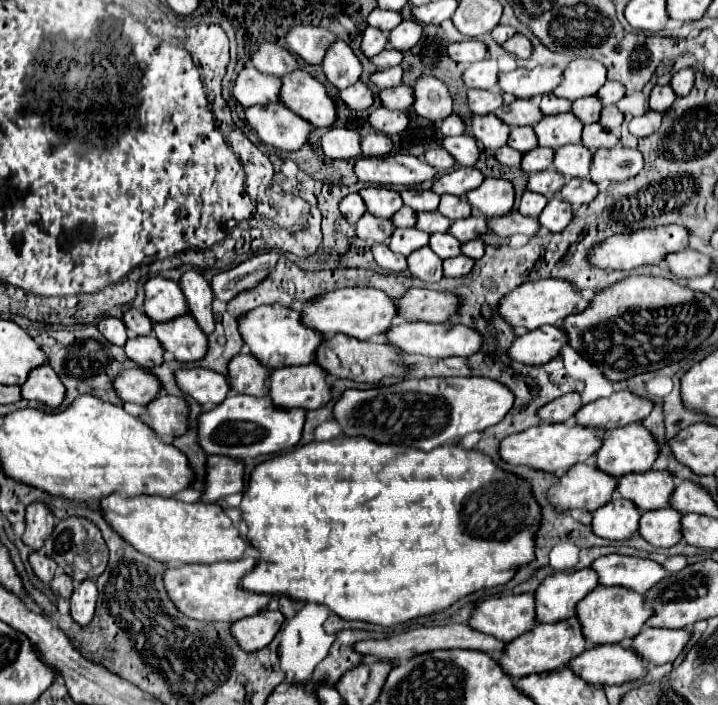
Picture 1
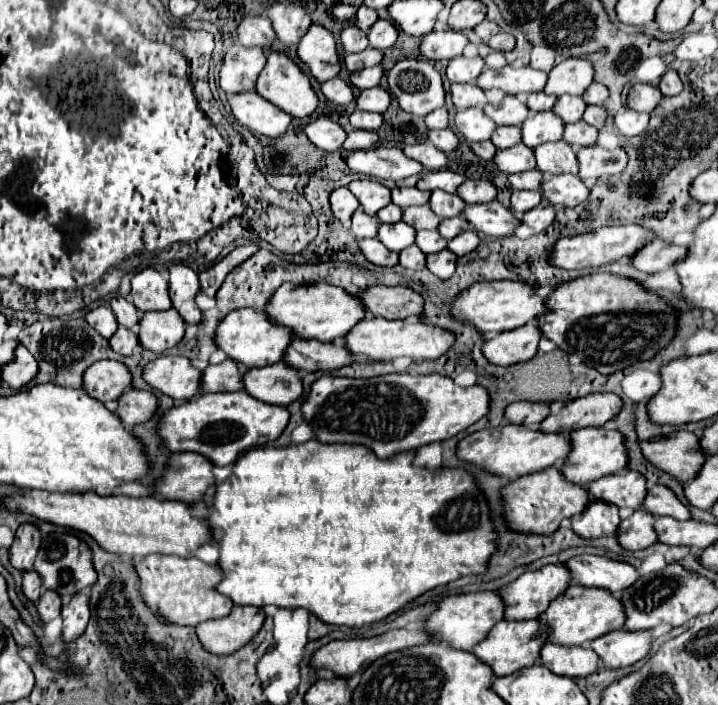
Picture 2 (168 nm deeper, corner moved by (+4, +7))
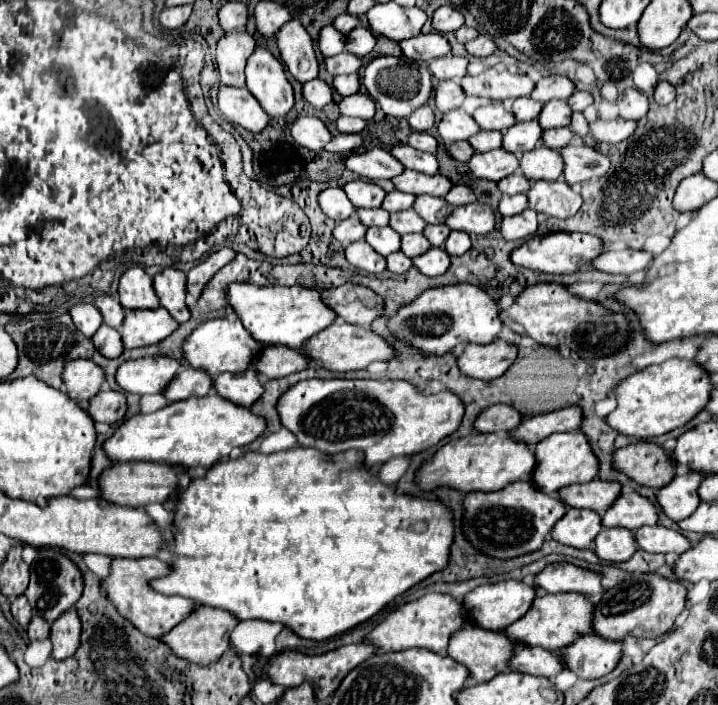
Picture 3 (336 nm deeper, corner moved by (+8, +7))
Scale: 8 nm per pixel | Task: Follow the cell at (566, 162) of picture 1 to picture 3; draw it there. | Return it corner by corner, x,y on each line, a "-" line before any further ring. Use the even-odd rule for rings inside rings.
538,146
530,152
524,152
524,156
520,158
520,170
530,182
558,180
564,172
564,160
558,150

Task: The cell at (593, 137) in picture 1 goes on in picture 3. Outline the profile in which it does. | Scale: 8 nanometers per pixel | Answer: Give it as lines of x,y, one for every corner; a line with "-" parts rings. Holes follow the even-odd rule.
552,128
552,130
546,130
542,136
544,146
548,146
552,150
560,150
560,148
568,146
572,138
574,138
574,132
570,128

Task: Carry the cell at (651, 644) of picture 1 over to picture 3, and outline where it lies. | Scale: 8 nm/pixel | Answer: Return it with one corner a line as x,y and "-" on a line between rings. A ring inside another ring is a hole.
586,634
570,644
562,658
566,668
574,670
580,678
602,678
618,666
622,654
622,642

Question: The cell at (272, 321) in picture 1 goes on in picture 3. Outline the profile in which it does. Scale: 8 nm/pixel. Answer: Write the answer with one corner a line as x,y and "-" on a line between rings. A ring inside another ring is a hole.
220,318
220,320
208,320
200,324
186,340
184,340
184,358
194,368
204,368
212,378
220,376
222,372
244,372
252,360
256,358
256,352
260,352
262,344
258,340
252,340
248,336
248,330
244,324
240,324
238,318

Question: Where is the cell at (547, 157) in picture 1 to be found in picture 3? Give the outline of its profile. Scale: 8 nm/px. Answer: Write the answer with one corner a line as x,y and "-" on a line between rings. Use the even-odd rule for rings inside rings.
496,148
492,152
476,152
468,164
476,178
494,180
494,182
500,182
508,174
520,170
518,166
520,158
504,148

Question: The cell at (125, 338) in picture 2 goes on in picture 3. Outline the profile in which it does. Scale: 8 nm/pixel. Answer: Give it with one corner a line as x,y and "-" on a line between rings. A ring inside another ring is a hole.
102,324
96,332
96,336
92,336
94,346
98,348
100,354
104,354
106,358
118,358
124,352
124,344
120,340
120,332

